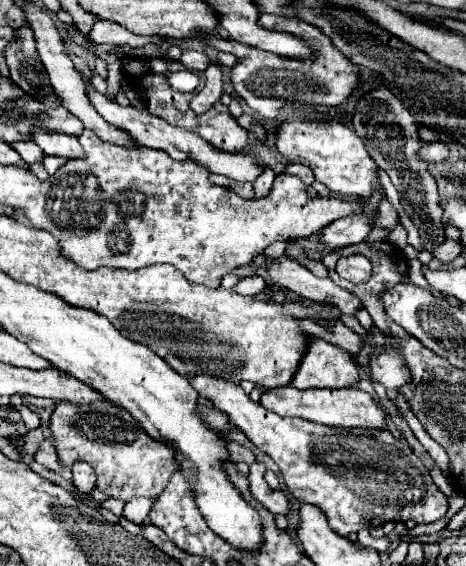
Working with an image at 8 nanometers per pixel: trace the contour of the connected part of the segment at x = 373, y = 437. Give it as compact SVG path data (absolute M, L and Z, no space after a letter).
M206 374L196 376L192 386L202 398L212 400L216 408L230 414L232 424L278 464L288 492L298 502L320 506L338 534L348 536L364 526L382 526L388 506L398 512L400 520L414 520L418 524L430 524L446 516L448 496L434 484L430 472L404 438L396 438L388 430L340 430L300 418L282 418L252 402L238 384Z

